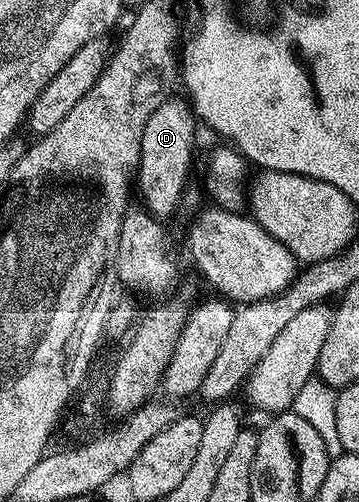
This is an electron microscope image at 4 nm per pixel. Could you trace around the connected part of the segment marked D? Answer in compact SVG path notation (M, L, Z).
M168 99L148 115L142 132L142 153L138 157L136 187L142 192L146 209L158 219L165 219L182 195L186 176L190 173L190 156L194 153L196 114L189 100Z

